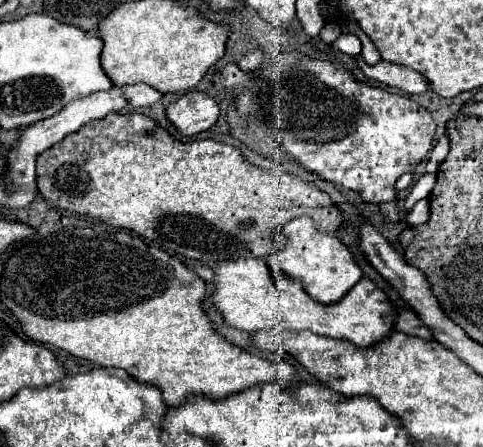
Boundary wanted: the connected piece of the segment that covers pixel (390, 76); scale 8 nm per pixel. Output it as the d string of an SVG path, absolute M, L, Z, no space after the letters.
M357 56L357 62L359 62L361 70L365 72L365 76L369 76L373 80L379 80L387 86L401 88L409 94L421 94L421 92L429 90L429 86L431 86L425 78L421 78L419 72L415 72L411 68L405 68L405 66L399 66L399 64L391 64L391 62L381 60L377 66L367 66L361 56Z

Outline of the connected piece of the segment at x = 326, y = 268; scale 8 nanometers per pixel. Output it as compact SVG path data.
M301 216L285 224L281 230L287 236L287 244L279 248L273 256L269 256L271 270L281 278L295 278L303 282L305 292L321 302L321 304L335 304L341 300L363 276L355 256L349 252L349 248L337 240L333 234L321 232L311 218Z

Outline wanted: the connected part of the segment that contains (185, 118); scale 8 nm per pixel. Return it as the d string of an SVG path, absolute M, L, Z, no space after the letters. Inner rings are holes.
M187 92L167 106L167 118L185 134L195 136L209 130L219 118L219 106L203 92Z

